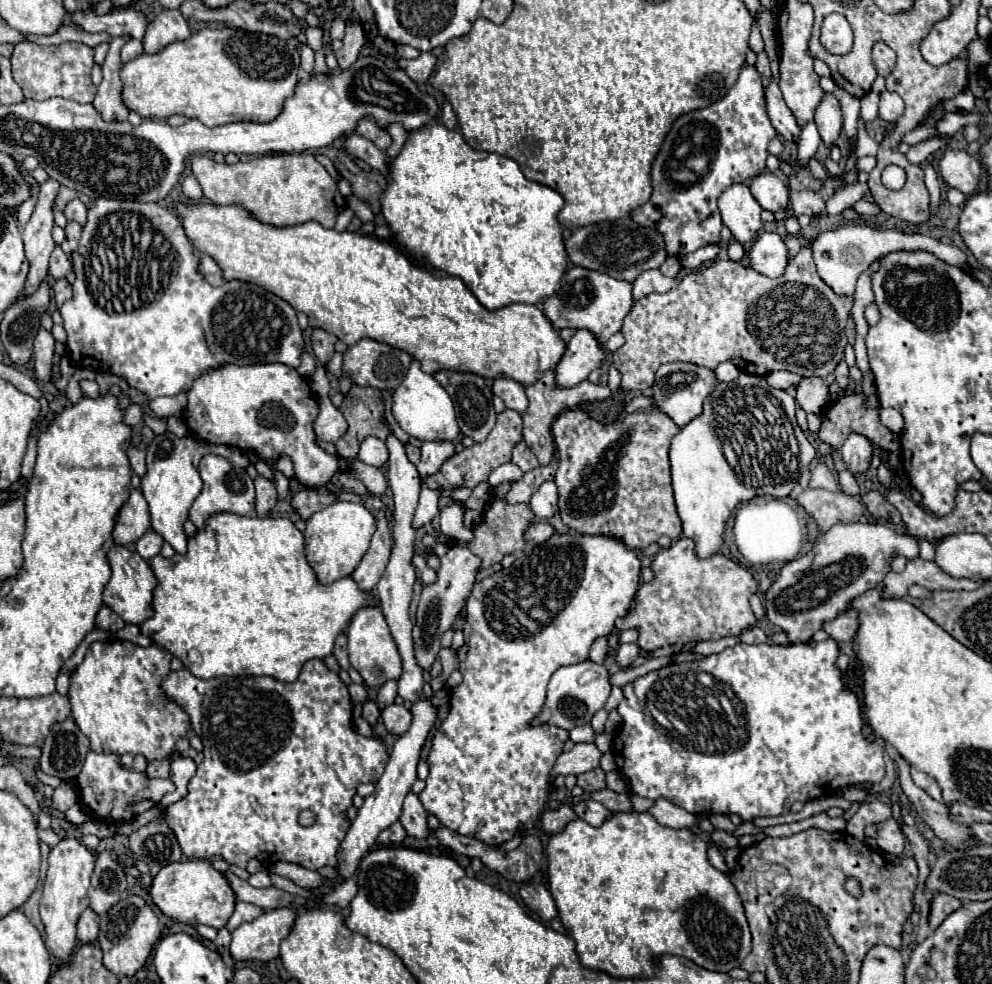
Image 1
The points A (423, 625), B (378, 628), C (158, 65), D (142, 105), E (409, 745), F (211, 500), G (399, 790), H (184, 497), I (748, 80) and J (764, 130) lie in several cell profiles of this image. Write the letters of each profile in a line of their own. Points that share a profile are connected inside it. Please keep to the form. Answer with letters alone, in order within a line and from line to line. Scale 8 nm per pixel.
A
B
C D
E G
F
H
I J

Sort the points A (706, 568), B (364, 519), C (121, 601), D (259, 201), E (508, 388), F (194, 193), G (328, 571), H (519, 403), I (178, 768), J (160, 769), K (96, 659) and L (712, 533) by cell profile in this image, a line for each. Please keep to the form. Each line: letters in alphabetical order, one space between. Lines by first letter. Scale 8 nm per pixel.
A
B G
C
D
E H
F
I
J
K
L

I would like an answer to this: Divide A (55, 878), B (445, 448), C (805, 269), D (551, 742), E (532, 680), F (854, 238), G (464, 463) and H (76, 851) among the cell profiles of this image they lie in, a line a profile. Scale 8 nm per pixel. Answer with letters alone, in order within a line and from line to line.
A H
B
C
D E
F
G

